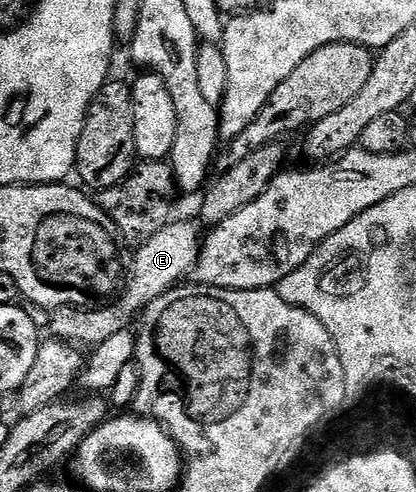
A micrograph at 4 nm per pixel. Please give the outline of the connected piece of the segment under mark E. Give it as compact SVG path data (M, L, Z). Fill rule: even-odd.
M171 221L164 229L160 229L160 233L156 233L156 237L148 237L148 241L137 244L135 251L138 252L135 253L131 263L129 260L124 290L117 296L119 299L115 307L106 307L110 305L98 305L102 307L95 306L93 309L61 307L59 311L49 316L49 334L64 343L77 345L82 349L93 349L108 341L108 337L127 330L135 322L136 317L141 316L149 303L156 301L164 293L173 291L185 280L182 279L185 275L189 276L193 272L198 254L202 252L204 238L203 232L198 232L199 224L195 223Z

